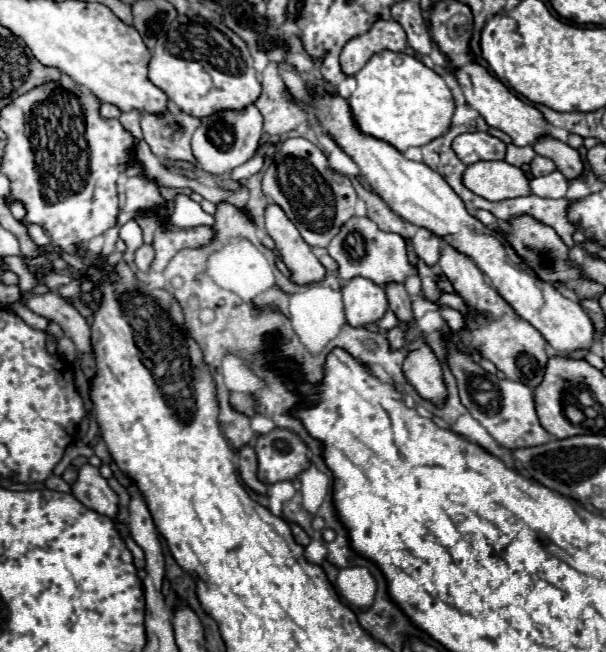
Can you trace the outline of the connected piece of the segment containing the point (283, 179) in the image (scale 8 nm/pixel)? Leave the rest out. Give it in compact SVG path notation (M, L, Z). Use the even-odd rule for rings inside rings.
M288 138L280 144L274 162L264 174L262 190L286 212L308 244L326 246L340 226L354 216L356 190L350 178L334 172L328 166L326 154L306 138Z

